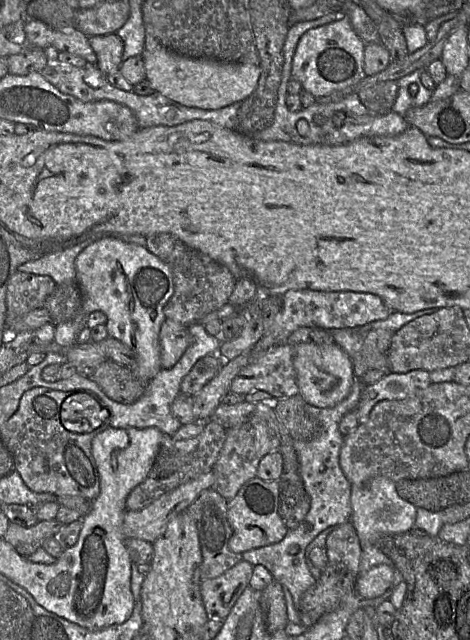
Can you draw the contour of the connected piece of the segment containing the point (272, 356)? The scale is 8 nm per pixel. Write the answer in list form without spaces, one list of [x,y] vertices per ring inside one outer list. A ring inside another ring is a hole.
[[[284,343],[251,361],[232,380],[229,391],[242,395],[254,391],[264,391],[268,393],[273,400],[299,394],[296,370],[293,364],[294,347],[295,345],[292,343]]]

